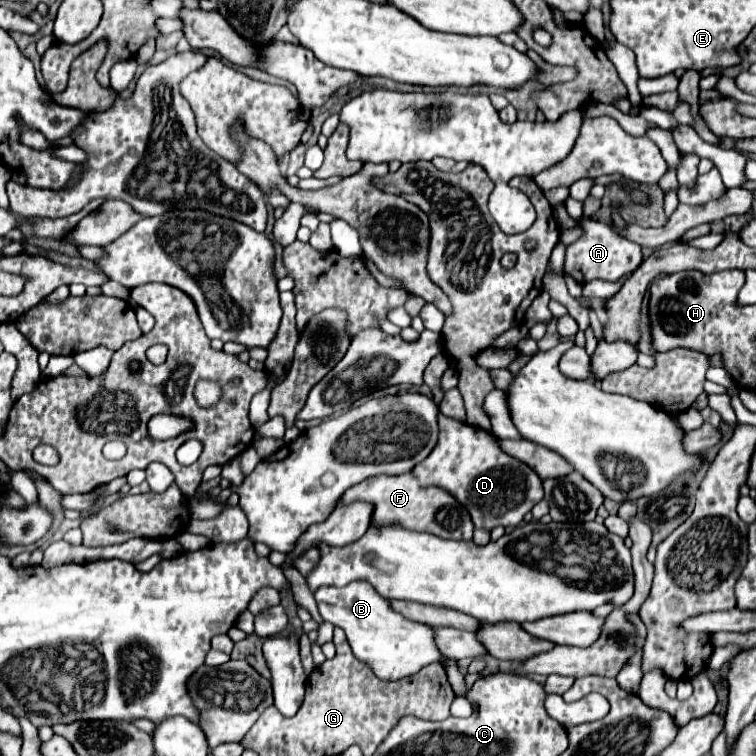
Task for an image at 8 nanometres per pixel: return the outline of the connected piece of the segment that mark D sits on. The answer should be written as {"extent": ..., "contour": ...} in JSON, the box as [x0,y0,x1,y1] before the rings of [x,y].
{"extent":[414,417,542,531],"contour":[[[438,417],[440,423],[440,437],[438,445],[430,453],[428,459],[414,467],[414,477],[418,479],[420,487],[442,487],[458,503],[462,503],[476,529],[492,531],[494,527],[518,527],[524,515],[542,499],[542,479],[526,467],[526,463],[506,455],[492,433],[444,417]]]}

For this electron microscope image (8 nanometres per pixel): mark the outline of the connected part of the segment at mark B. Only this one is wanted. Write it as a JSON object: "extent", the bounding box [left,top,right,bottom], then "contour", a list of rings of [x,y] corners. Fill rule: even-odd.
{"extent":[314,581,446,681],"contour":[[[360,581],[344,587],[320,587],[314,597],[322,619],[342,627],[356,659],[366,663],[374,675],[384,681],[404,679],[430,663],[442,663],[442,659],[446,659],[434,643],[432,627],[410,621],[402,613],[394,611],[390,601],[378,595],[368,583]]]}

